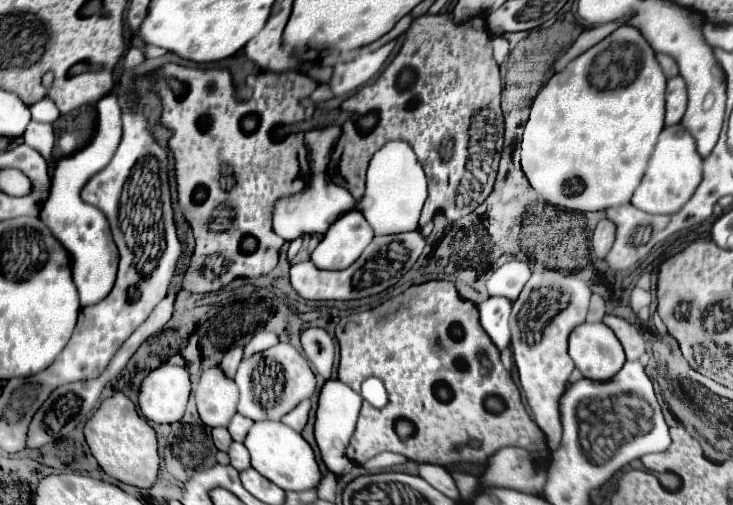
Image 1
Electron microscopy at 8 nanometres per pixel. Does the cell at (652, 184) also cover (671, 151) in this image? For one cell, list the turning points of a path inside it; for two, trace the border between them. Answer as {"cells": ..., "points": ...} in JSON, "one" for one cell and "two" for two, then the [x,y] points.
{"cells":"one","points":[[660,170]]}

